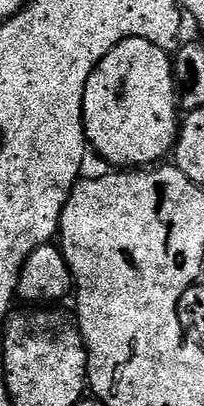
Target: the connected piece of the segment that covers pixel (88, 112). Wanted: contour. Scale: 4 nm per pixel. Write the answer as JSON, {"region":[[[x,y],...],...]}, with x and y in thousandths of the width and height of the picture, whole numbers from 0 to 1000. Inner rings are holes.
{"region":[[[632,91],[549,116],[461,167],[412,214],[402,300],[436,365],[456,374],[466,367],[539,411],[735,411],[789,399],[789,387],[848,369],[882,305],[882,251],[838,133],[765,116],[765,106],[725,106],[725,96],[681,91]]]}

